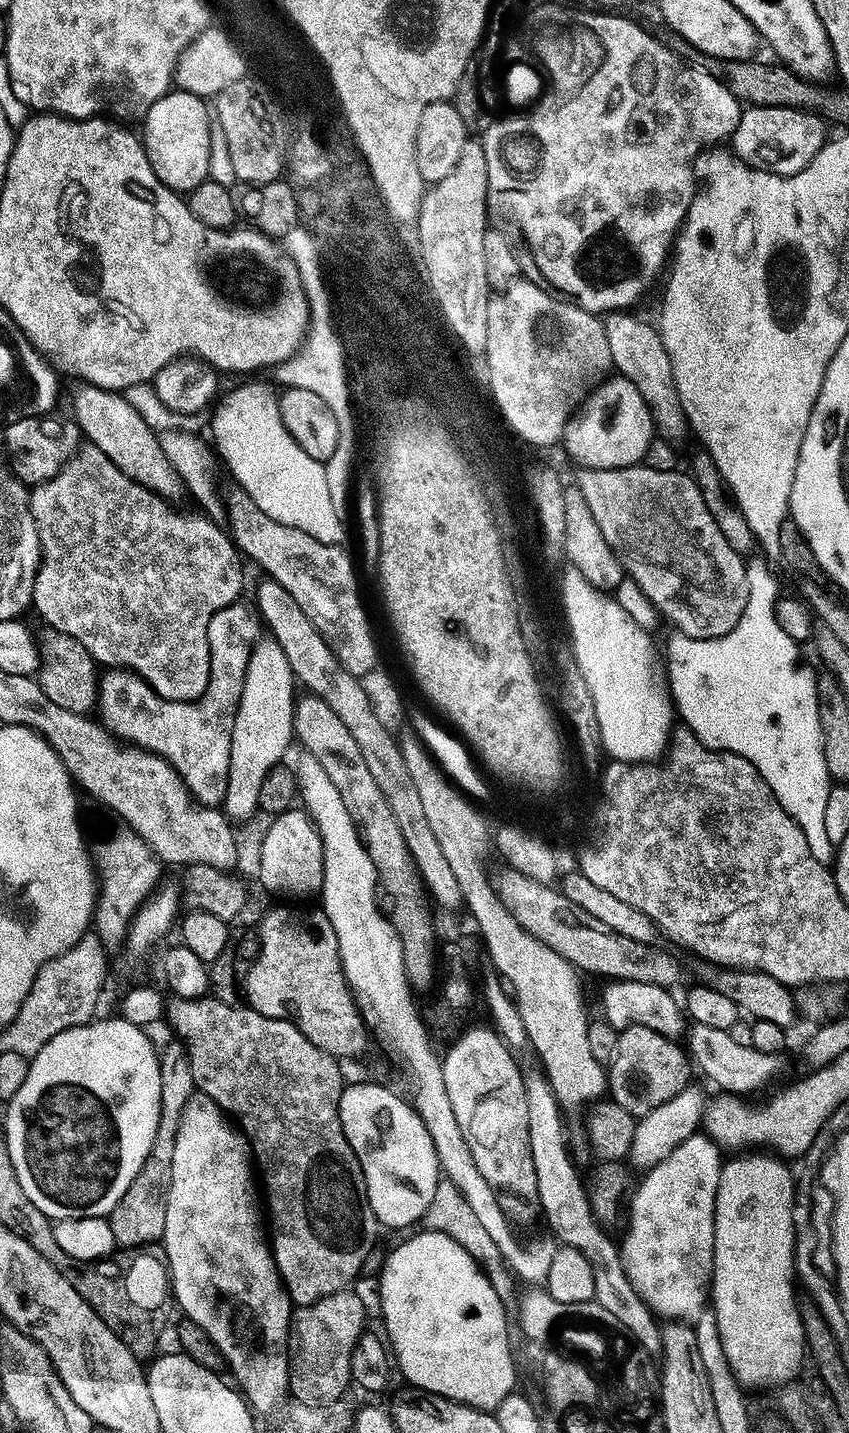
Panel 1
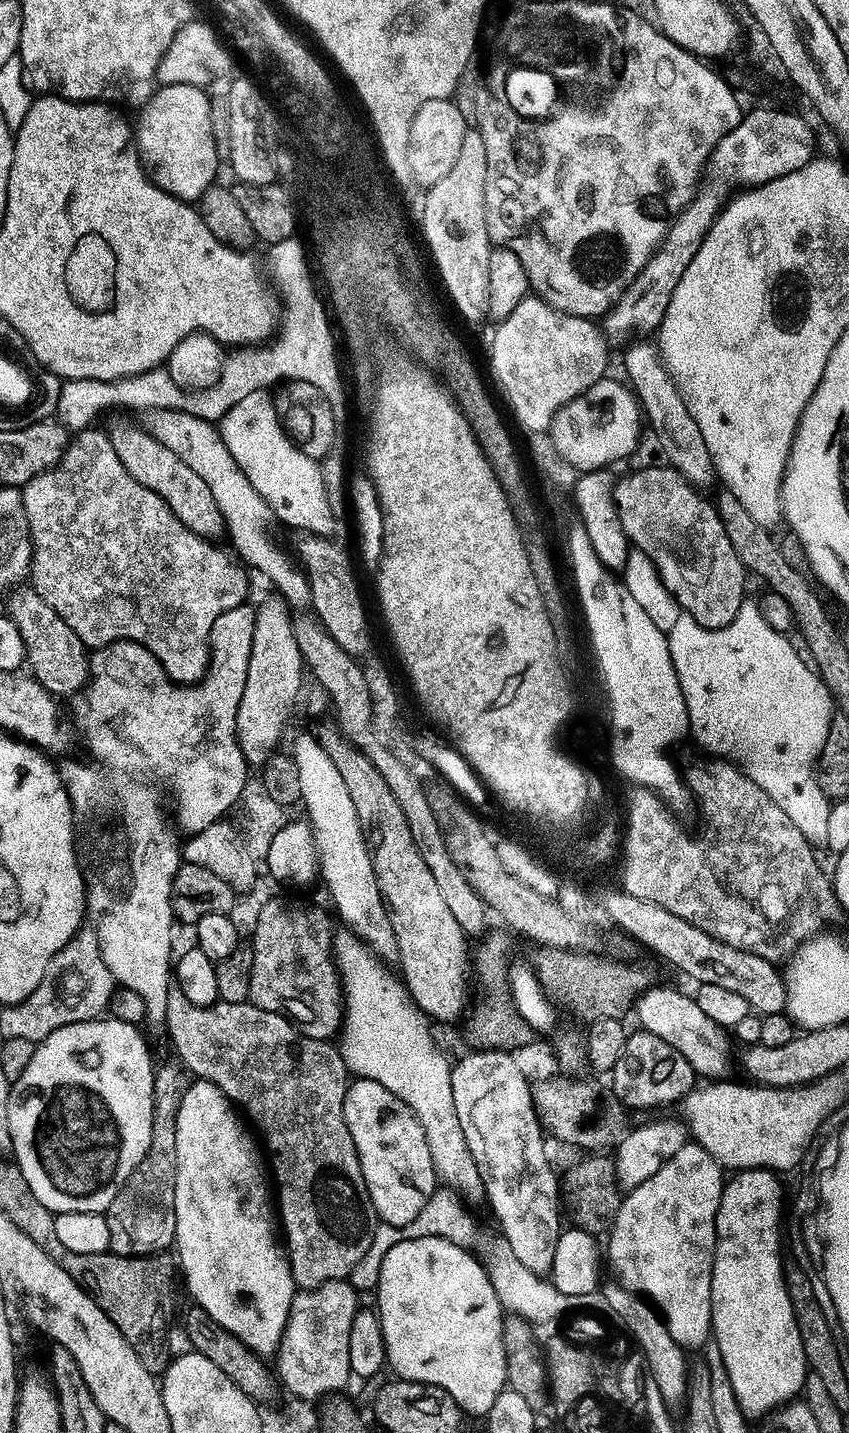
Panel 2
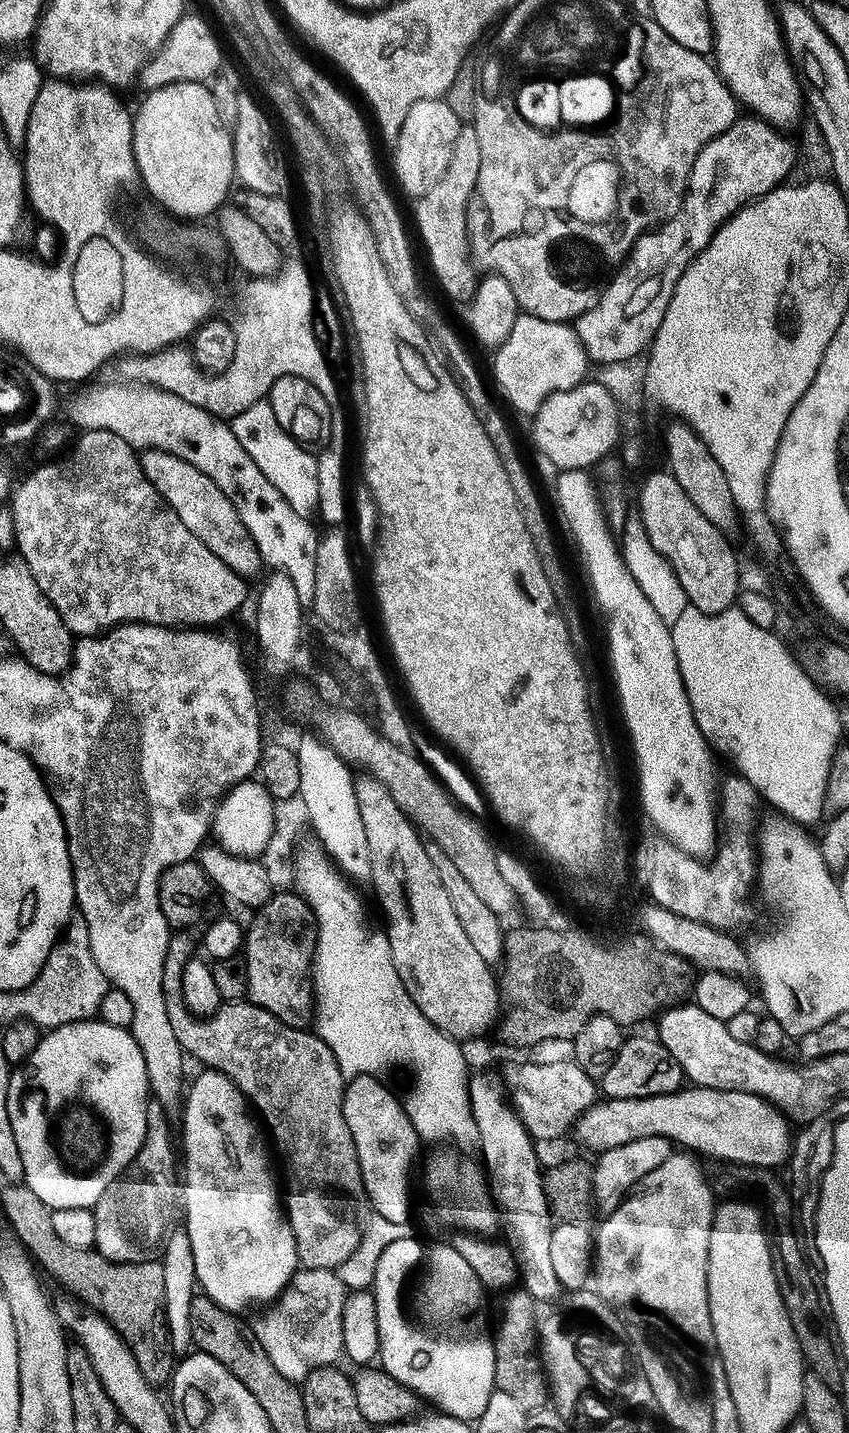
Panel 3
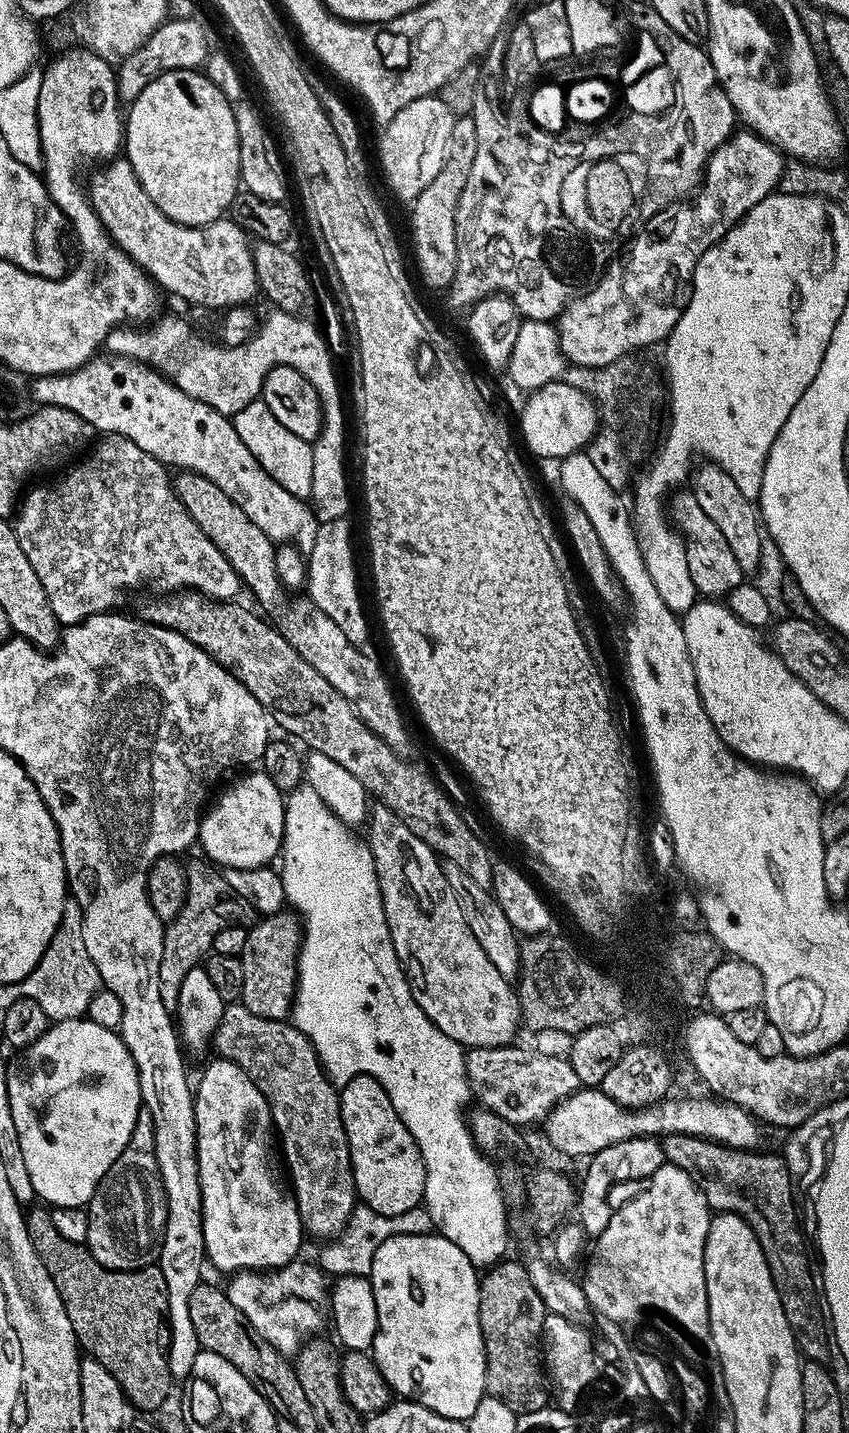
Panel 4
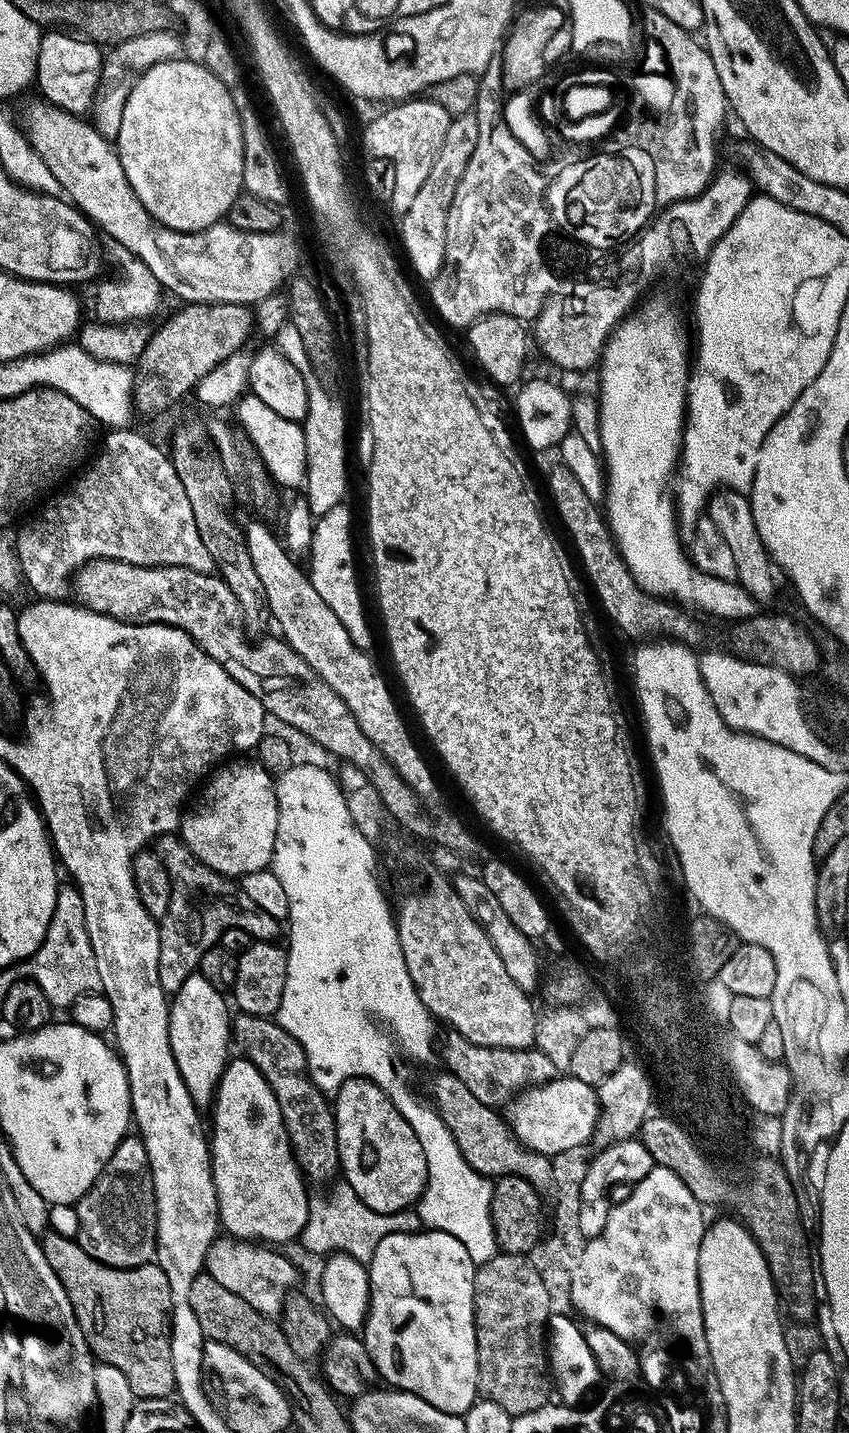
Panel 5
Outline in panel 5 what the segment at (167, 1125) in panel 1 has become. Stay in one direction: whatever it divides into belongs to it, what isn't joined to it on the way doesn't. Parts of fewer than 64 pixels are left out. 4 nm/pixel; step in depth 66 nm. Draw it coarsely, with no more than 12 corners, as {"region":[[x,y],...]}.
{"region":[[121,1139],[71,1197],[76,1241],[111,1264],[155,1257],[143,1139]]}

